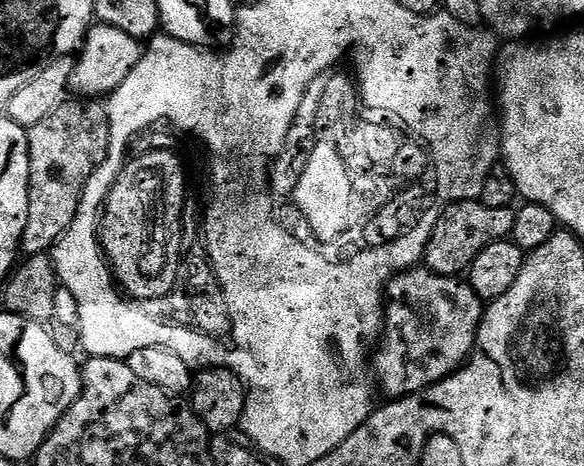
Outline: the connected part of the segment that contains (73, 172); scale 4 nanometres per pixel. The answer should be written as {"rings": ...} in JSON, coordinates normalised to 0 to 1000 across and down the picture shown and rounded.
{"rings":[[[120,210],[96,227],[82,253],[45,285],[51,333],[48,485],[41,485],[36,539],[45,549],[77,549],[123,485],[151,382],[178,348],[188,311],[188,255],[182,223],[166,212]]]}

